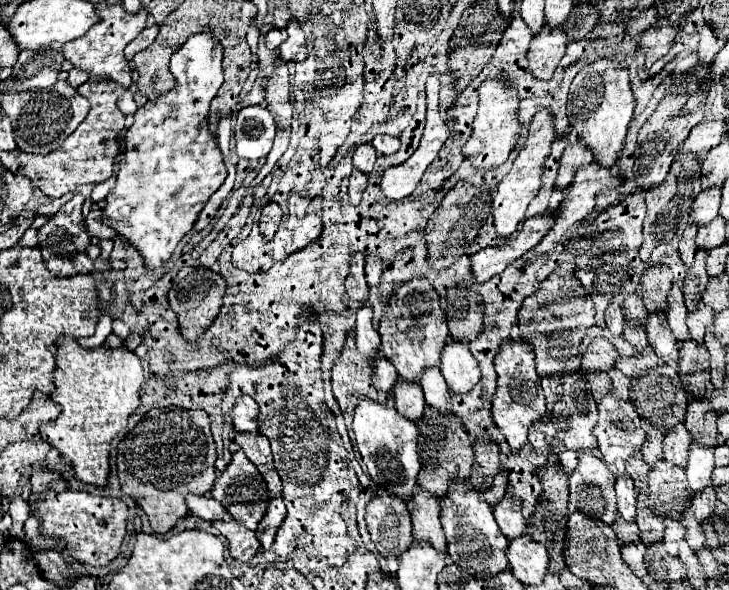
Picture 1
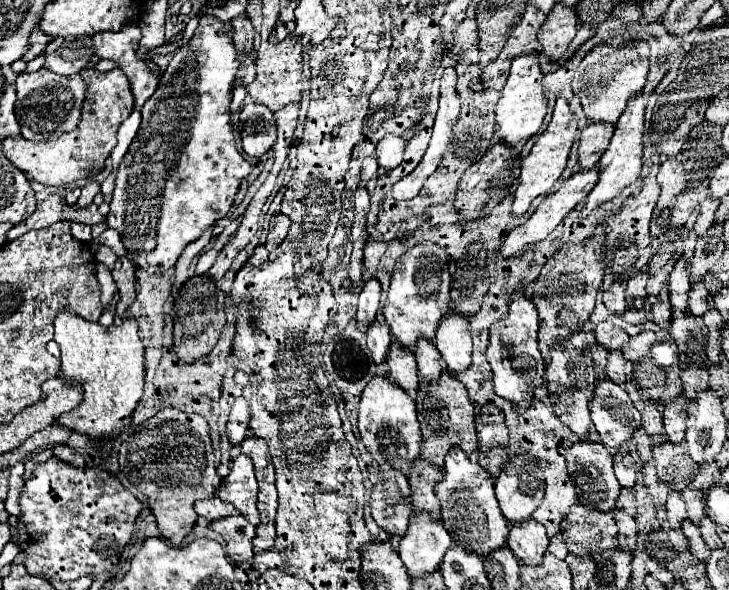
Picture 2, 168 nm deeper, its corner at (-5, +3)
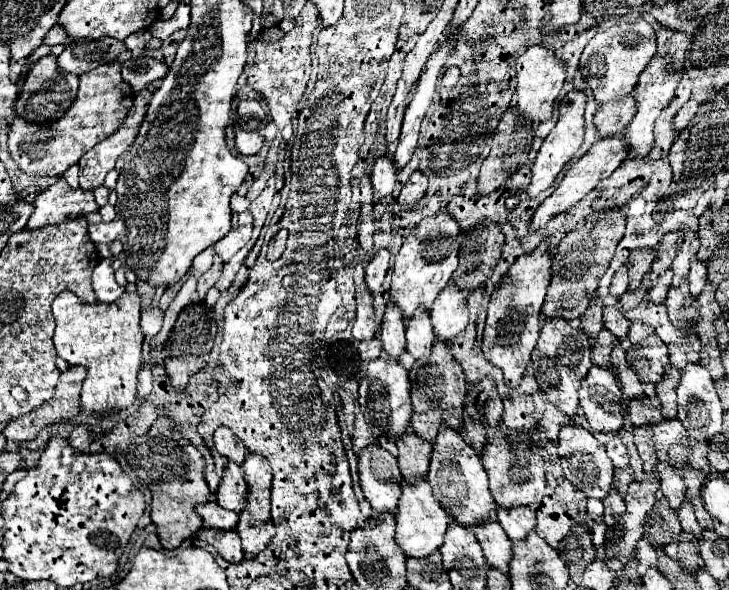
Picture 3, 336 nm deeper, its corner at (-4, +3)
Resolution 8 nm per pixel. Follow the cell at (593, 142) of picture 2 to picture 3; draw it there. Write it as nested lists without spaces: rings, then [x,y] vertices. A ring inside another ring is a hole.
[[[634,94],[626,96],[626,100],[612,100],[610,104],[602,104],[596,110],[594,116],[594,126],[598,136],[606,136],[606,134],[614,134],[622,128],[626,128],[626,124],[632,120],[634,116]]]

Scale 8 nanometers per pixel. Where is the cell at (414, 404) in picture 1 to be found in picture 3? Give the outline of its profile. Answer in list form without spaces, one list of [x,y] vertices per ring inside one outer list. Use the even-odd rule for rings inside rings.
[[[388,306],[382,316],[380,324],[380,340],[384,344],[386,354],[392,360],[398,360],[400,354],[406,350],[406,338],[404,338],[404,328],[406,328],[406,318],[402,316],[400,308]]]

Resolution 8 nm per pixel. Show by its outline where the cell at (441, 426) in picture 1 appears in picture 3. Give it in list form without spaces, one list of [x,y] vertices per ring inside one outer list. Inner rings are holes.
[[[434,340],[432,354],[426,360],[414,360],[410,368],[410,382],[412,382],[412,430],[422,436],[424,440],[432,442],[438,434],[440,424],[448,424],[450,428],[458,430],[464,420],[464,400],[466,400],[466,380],[460,364],[454,360],[450,348],[442,344],[442,340]]]

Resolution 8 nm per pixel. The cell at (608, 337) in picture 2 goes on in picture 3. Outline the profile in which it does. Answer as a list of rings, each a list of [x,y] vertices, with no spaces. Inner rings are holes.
[[[608,306],[608,308],[604,308],[604,326],[606,326],[618,340],[622,340],[622,338],[626,338],[626,334],[628,334],[630,322],[626,320],[626,316],[624,316],[622,310],[618,310],[618,308],[614,308],[614,306]]]

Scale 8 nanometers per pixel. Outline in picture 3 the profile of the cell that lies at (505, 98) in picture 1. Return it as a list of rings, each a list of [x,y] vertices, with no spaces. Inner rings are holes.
[[[534,44],[530,46],[516,64],[518,70],[518,88],[516,88],[516,104],[522,116],[526,116],[528,120],[550,120],[552,118],[552,110],[554,110],[554,102],[562,90],[564,78],[566,78],[566,68],[564,62],[560,58],[556,58],[554,50],[542,46],[542,44]]]

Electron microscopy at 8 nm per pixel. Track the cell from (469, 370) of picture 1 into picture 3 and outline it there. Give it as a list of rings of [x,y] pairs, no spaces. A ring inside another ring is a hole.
[[[448,284],[438,294],[438,300],[434,300],[430,316],[432,316],[434,332],[446,342],[452,342],[452,338],[460,334],[468,324],[466,292],[460,290],[456,284]]]

